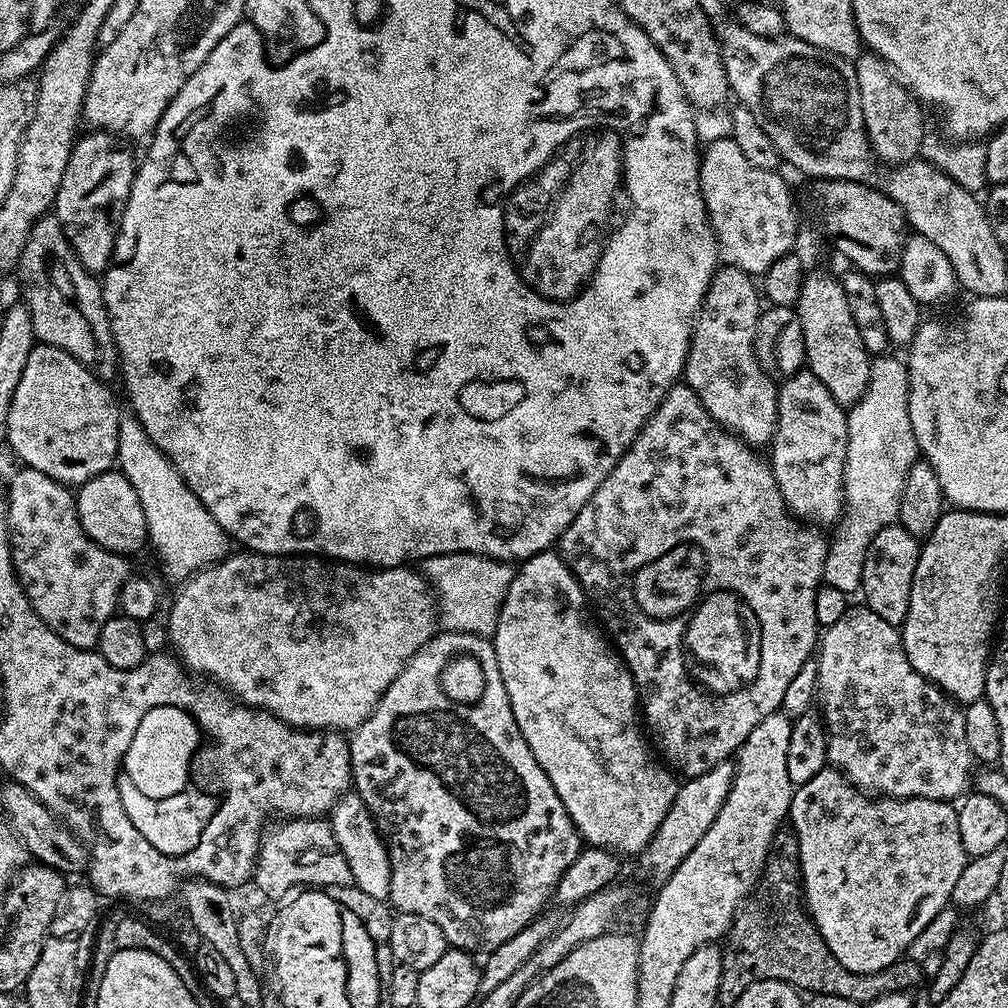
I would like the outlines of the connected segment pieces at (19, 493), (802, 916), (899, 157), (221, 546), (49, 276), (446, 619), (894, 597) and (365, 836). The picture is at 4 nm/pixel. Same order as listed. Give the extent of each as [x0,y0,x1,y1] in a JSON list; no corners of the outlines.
[[6,466,130,649],[718,860,921,1006],[854,51,926,166],[116,414,230,582],[18,214,120,380],[423,554,514,638],[860,523,921,626],[330,794,390,900]]

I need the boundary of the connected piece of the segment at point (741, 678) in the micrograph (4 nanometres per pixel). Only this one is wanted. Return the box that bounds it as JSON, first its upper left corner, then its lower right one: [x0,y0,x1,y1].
[558,382,830,778]

